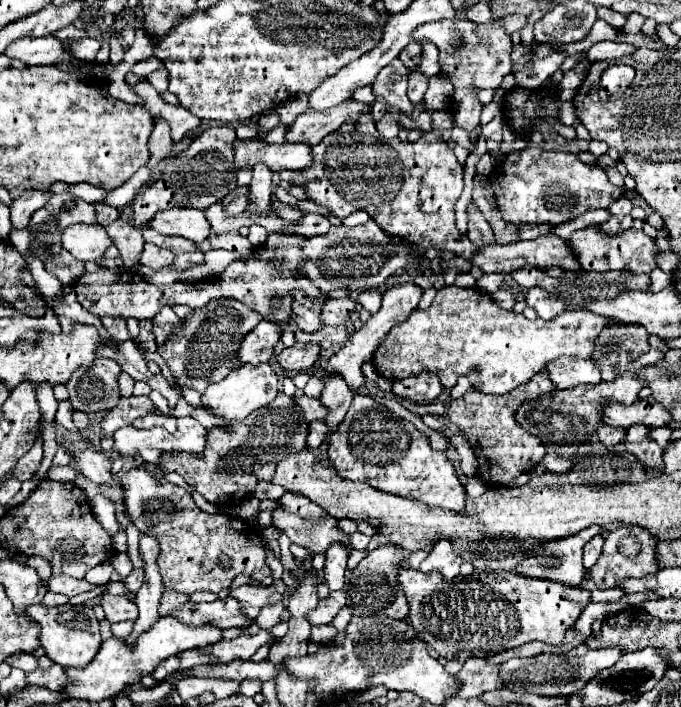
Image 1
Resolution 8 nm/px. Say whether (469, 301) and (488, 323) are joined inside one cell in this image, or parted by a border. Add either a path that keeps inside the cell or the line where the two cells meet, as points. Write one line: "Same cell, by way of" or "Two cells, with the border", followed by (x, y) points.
Same cell, by way of (476, 314)

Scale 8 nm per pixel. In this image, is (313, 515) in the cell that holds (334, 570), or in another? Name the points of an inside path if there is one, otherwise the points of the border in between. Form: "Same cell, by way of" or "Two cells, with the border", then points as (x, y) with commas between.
Two cells, with the border (325, 553), (329, 549), (329, 546), (331, 546), (331, 544), (336, 543), (345, 546), (345, 548), (347, 548), (348, 550), (348, 553), (350, 553)

